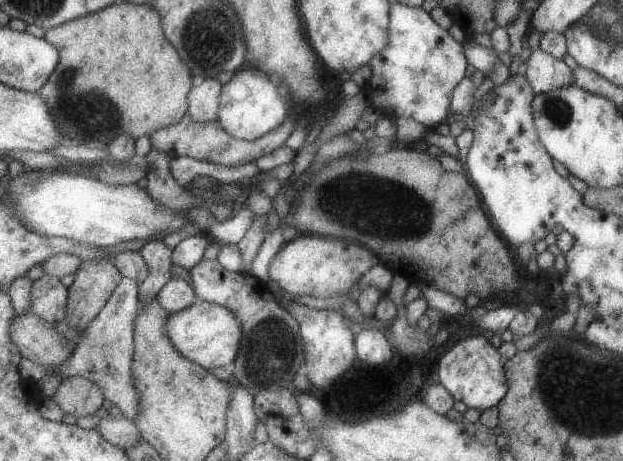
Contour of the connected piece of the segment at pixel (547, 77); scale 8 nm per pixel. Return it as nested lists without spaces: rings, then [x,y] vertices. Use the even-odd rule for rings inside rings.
[[[540,48],[527,56],[525,76],[535,95],[574,85],[574,73],[564,60],[556,59]]]

